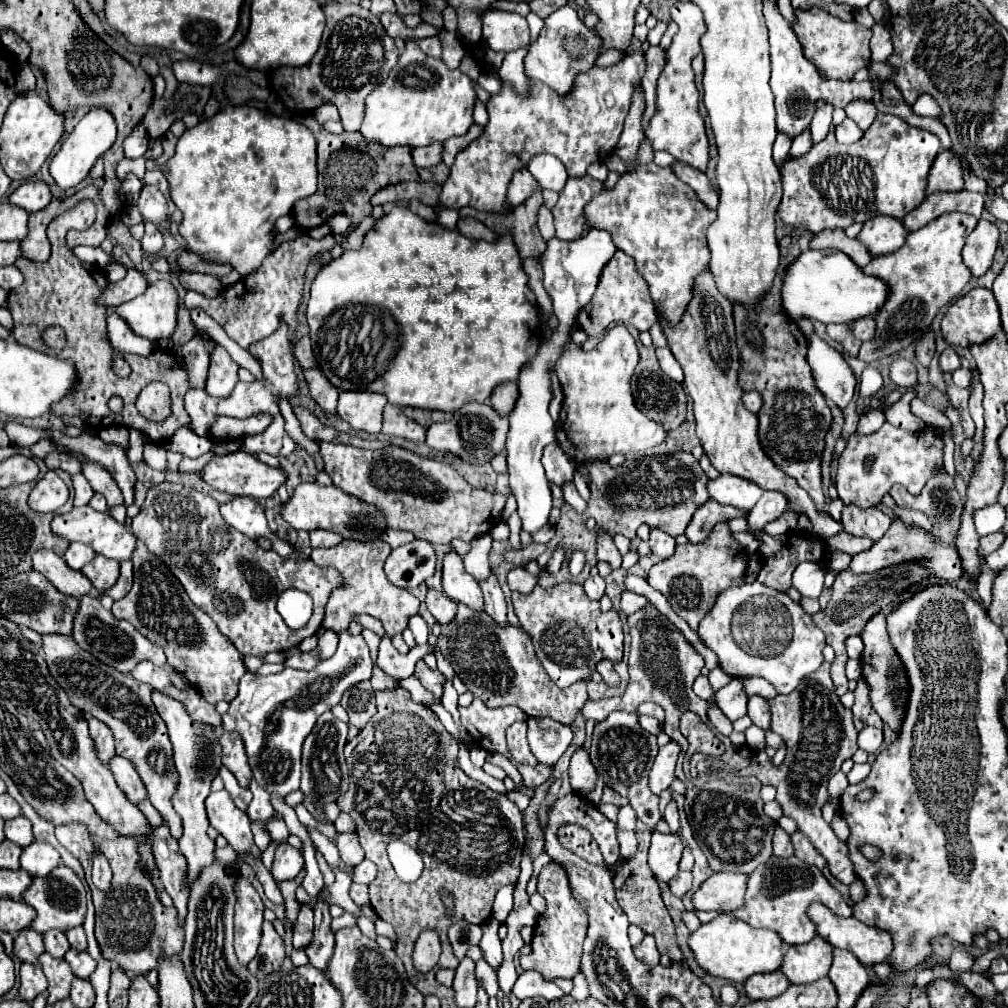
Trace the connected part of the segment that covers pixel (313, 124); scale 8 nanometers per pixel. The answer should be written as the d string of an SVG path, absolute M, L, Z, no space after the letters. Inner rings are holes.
M306 114L296 118L296 122L302 122L306 128L312 130L314 138L318 140L318 190L302 198L294 204L294 220L302 228L314 228L324 222L328 222L334 214L348 214L354 224L362 222L372 212L372 204L368 202L380 188L386 188L396 182L416 180L418 172L412 162L412 154L408 146L394 146L394 148L382 148L382 146L366 146L362 142L362 136L358 132L342 132L342 134L330 134L320 126L314 118L314 114ZM340 162L340 168L328 168L338 166L332 164Z

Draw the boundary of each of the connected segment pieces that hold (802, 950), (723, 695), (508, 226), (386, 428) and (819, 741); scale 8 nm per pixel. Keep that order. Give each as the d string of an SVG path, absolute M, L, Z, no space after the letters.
M814 938L802 946L786 946L780 972L790 984L810 984L828 974L832 962L832 946Z
M734 678L730 684L726 684L724 688L720 688L716 694L714 694L714 700L718 704L718 708L734 722L742 716L746 716L746 702L748 702L748 696L744 692L744 684L742 680Z
M532 194L522 206L516 206L508 216L498 214L482 214L472 208L462 208L460 218L472 216L486 224L496 234L510 234L520 258L540 258L546 250L546 242L540 236L536 226L538 208L542 206L542 194Z
M388 404L384 408L382 434L386 434L386 436L398 436L398 438L406 438L406 440L412 440L416 444L422 444L424 436L426 436L426 428L420 426L418 422L410 420L408 416L404 416L402 408L398 408L394 404Z
M824 661L798 690L794 690L788 696L776 696L770 700L772 710L772 730L784 738L784 744L788 748L788 754L780 766L774 764L750 764L750 768L742 770L742 776L756 776L762 784L770 784L776 788L776 802L782 806L784 816L796 820L798 830L810 838L812 846L826 858L828 868L836 880L842 884L850 884L856 880L854 868L850 866L846 858L846 844L838 840L838 836L832 832L830 824L822 818L822 806L826 802L836 802L826 792L828 778L836 774L844 760L852 758L852 754L858 750L856 734L852 722L852 712L846 710L840 704L840 698L834 694L834 684L830 680L830 662Z

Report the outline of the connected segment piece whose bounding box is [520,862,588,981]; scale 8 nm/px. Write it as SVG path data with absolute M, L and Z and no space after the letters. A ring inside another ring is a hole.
M550 862L540 872L538 892L546 898L546 912L538 918L538 924L534 928L534 940L532 940L532 954L520 956L520 966L539 972L545 980L550 981L550 973L553 977L573 979L574 974L580 970L580 958L582 958L582 944L586 938L588 918L582 906L576 902L570 890L568 874L562 864Z

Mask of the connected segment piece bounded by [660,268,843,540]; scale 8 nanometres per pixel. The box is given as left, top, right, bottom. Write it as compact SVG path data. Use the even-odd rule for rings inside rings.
M706 268L696 276L692 288L692 300L678 324L660 322L668 348L684 370L684 386L694 400L694 418L696 434L704 448L704 454L710 458L712 466L720 474L734 474L744 480L758 484L764 490L782 492L788 500L788 508L796 514L806 514L813 526L813 534L827 540L843 530L841 522L816 510L810 494L802 490L794 478L786 476L776 464L768 458L758 440L758 416L748 412L742 404L744 390L738 386L738 368L740 356L734 336L734 318L732 302L722 296L716 288L712 272Z

